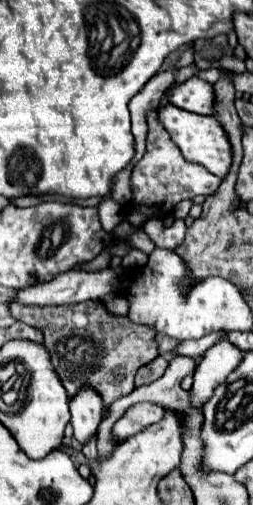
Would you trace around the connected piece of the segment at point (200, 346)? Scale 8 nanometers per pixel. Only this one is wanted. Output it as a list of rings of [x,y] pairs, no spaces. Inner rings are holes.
[[[209,333],[205,337],[201,337],[199,341],[183,341],[183,343],[177,343],[177,347],[173,349],[175,353],[179,355],[189,355],[189,357],[201,357],[215,341],[219,339],[219,333]]]

